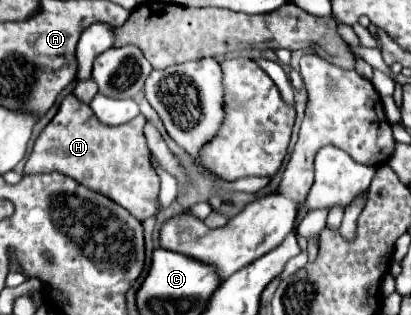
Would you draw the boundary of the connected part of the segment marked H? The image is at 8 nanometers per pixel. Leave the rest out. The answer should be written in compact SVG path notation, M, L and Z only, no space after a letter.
M68 94L60 104L58 114L36 138L36 146L26 162L24 174L60 172L64 176L72 176L78 184L84 184L126 208L134 218L146 220L160 210L160 178L150 164L150 152L142 132L144 124L146 118L140 114L126 124L106 126L94 116L86 102Z

